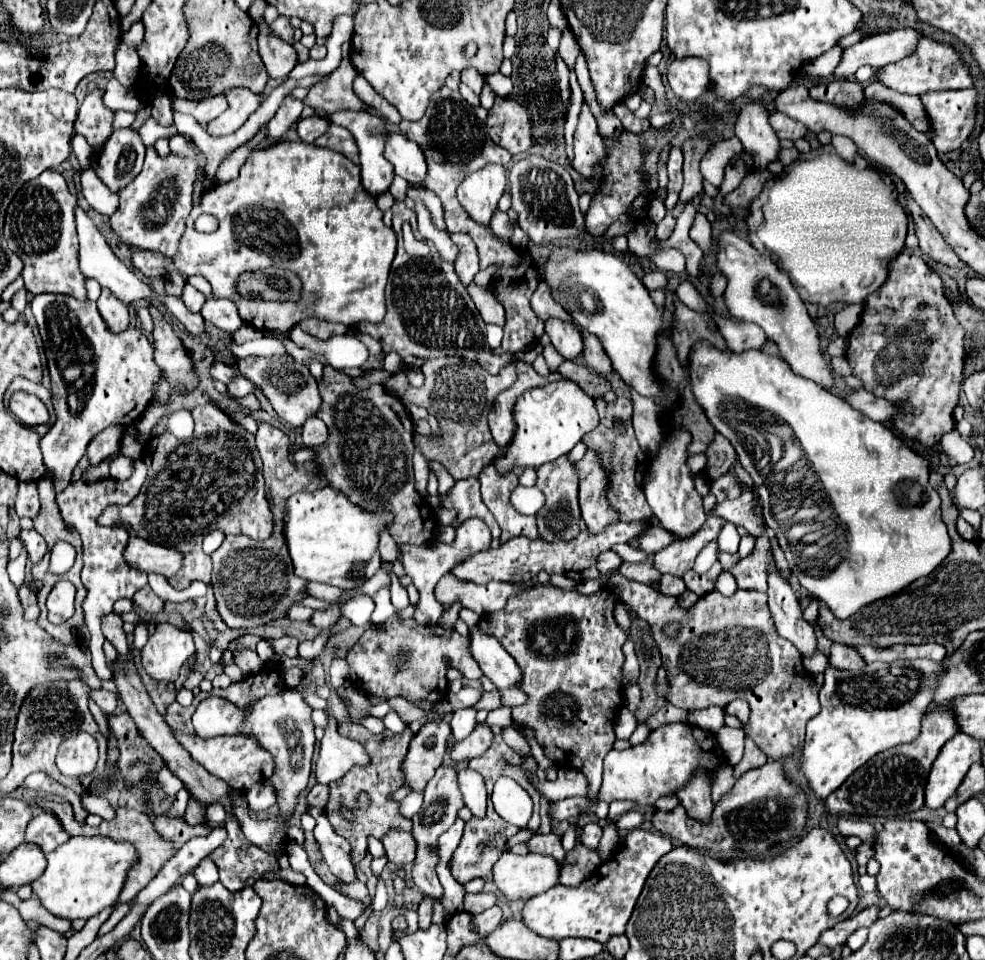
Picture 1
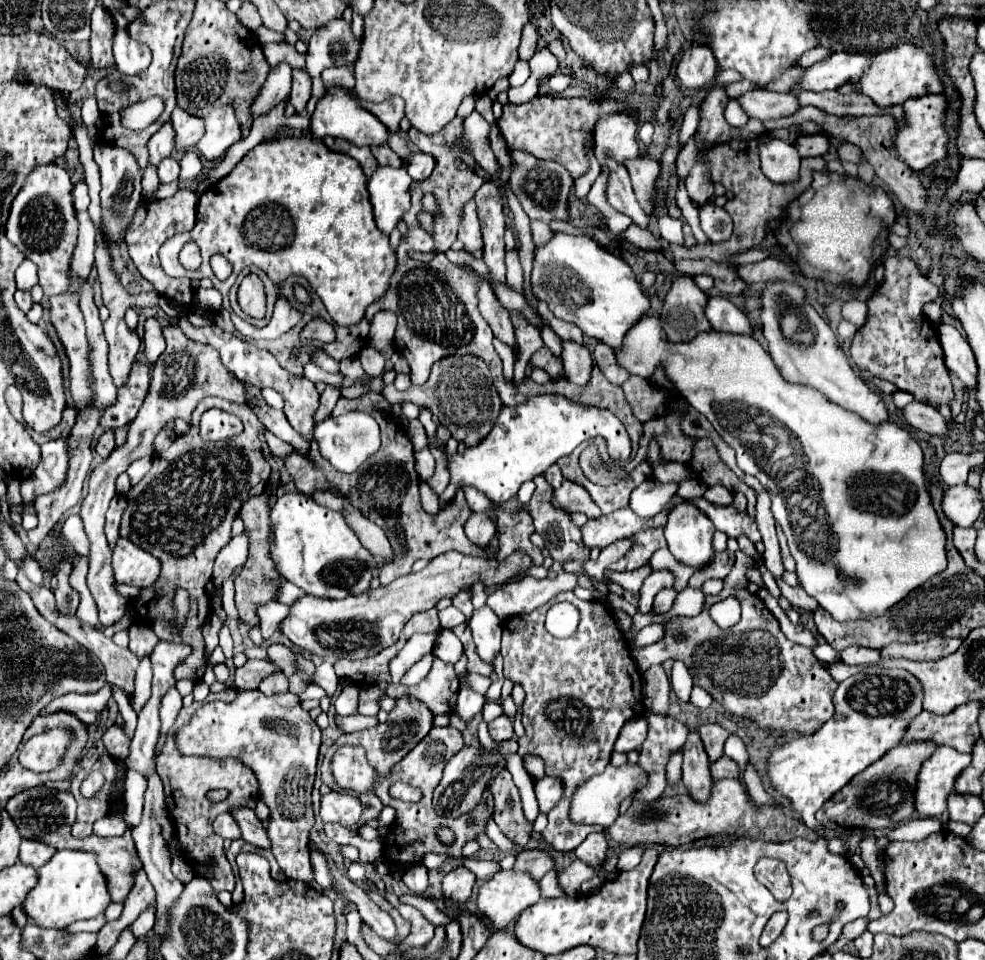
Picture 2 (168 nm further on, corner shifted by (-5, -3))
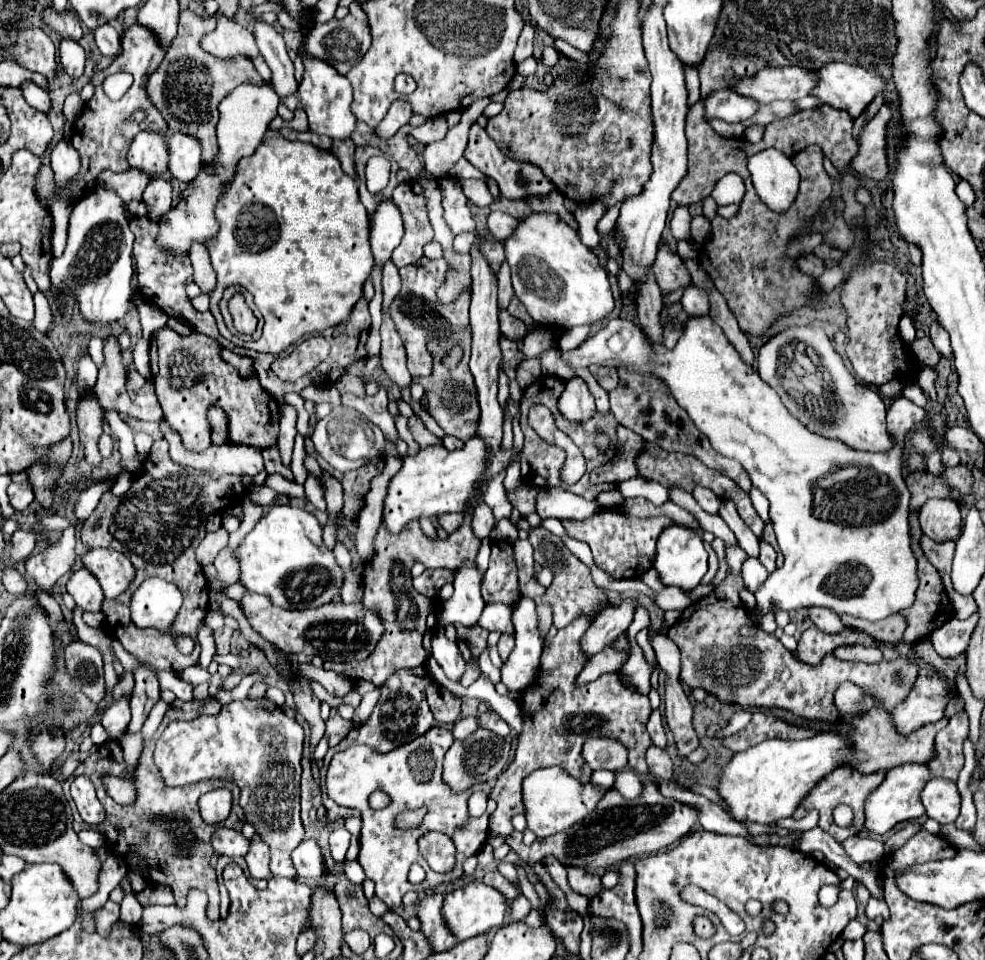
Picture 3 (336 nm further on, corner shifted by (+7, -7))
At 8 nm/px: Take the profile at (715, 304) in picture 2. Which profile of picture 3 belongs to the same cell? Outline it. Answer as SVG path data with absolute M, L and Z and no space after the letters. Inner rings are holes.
M688 286L684 290L684 296L680 300L682 308L690 314L690 316L702 316L702 314L708 314L708 302L706 302L706 292L698 286Z

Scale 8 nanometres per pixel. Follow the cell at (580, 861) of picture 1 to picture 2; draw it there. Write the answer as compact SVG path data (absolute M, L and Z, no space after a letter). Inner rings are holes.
M550 870L548 874L544 874L544 878L540 880L540 886L542 886L542 898L558 898L558 896L564 896L564 890L558 882L558 870Z

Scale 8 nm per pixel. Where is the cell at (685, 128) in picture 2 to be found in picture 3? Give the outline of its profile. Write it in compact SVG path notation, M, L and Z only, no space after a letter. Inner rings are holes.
M684 66L686 72L686 88L688 88L688 102L698 102L700 100L700 82L698 82L698 72L696 66Z

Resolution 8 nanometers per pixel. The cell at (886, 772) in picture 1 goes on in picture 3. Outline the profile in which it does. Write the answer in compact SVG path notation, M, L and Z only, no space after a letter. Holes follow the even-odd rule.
M838 766L836 770L832 770L830 774L826 774L808 794L806 798L800 802L800 806L796 808L796 812L792 814L794 820L800 820L804 818L810 810L818 810L820 812L820 822L818 826L828 832L836 842L844 842L850 834L860 834L864 832L864 800L866 800L866 794L870 794L870 790L878 788L882 784L882 778L886 776L886 772L882 774L858 774L856 770L846 770L846 766ZM838 804L848 804L852 810L854 810L854 826L852 828L840 828L832 822L832 810L838 806Z

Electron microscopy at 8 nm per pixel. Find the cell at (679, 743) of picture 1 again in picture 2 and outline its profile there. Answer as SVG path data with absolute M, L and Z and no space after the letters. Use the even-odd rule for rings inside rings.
M624 762L622 766L608 764L606 770L594 778L590 778L582 788L576 790L572 798L572 808L570 808L570 818L574 822L582 824L602 824L602 826L612 826L614 820L618 818L618 806L622 800L630 798L638 790L642 790L648 784L648 774L640 768L640 764L630 764Z

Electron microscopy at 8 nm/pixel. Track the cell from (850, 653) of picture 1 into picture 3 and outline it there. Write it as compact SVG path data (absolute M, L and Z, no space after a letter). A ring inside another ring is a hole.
M854 644L854 646L836 648L834 656L842 658L842 660L858 660L858 662L870 662L872 664L872 662L880 662L882 660L882 650L874 648L874 646Z

